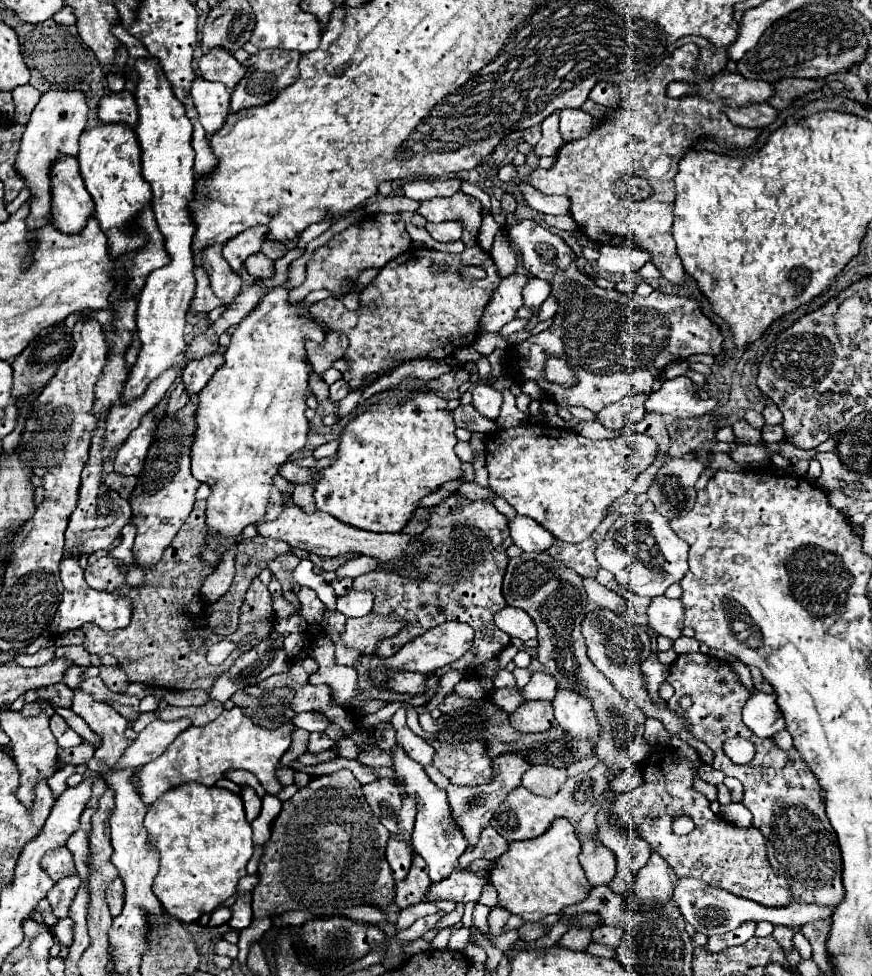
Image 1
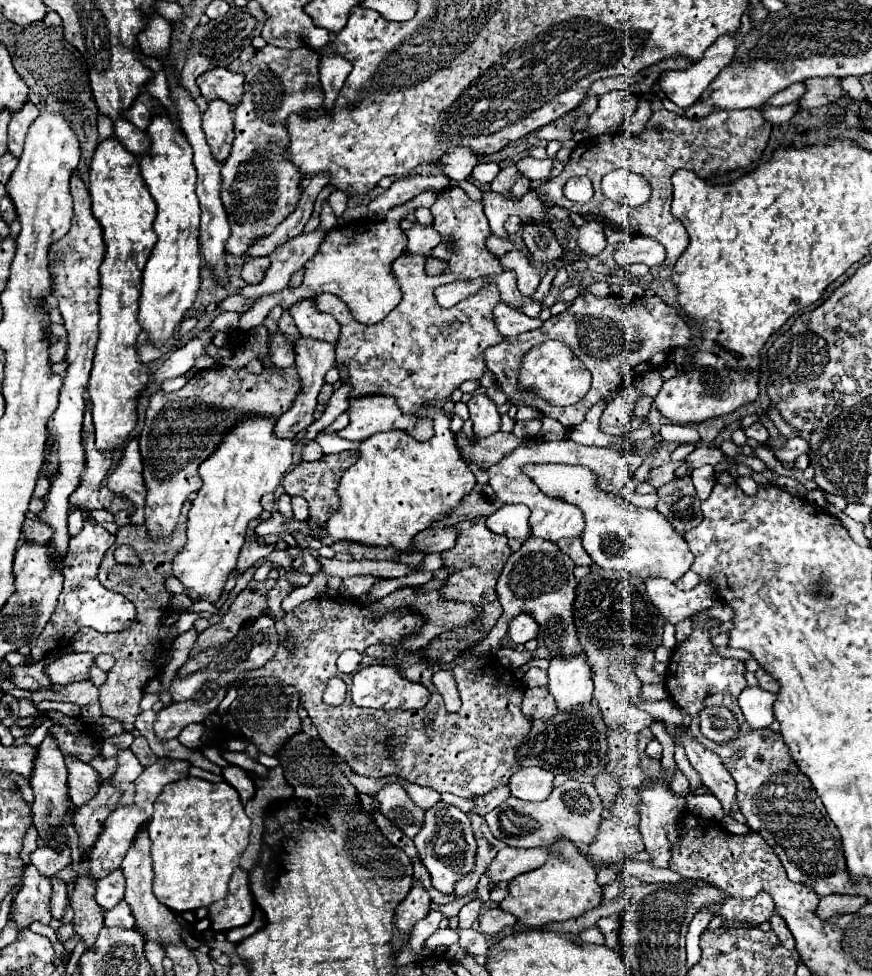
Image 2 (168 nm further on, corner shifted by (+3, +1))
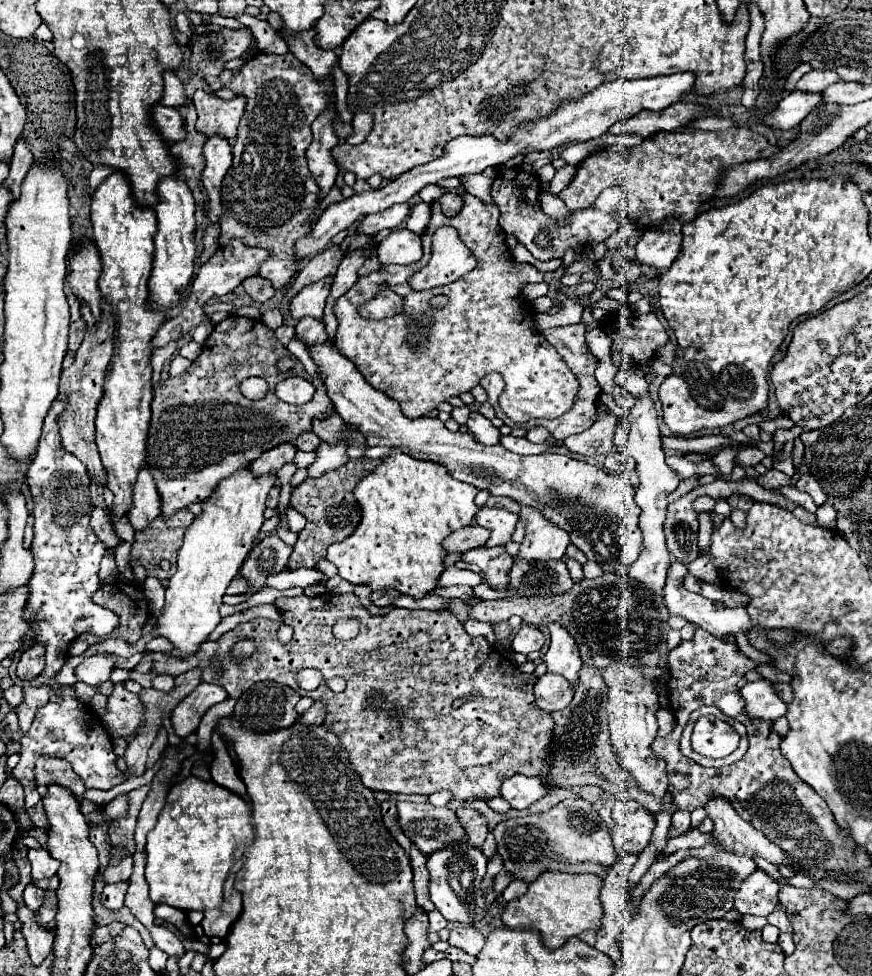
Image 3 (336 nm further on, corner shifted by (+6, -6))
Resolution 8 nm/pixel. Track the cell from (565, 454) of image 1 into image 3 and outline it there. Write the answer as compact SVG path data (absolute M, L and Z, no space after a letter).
M523 505L519 517L527 523L527 533L515 561L551 561L565 555L571 543L567 531L549 523L543 513L533 507Z

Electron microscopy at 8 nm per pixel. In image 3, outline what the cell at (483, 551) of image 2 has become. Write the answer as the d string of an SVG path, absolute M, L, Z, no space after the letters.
M479 547L463 553L463 561L477 565L483 573L483 581L493 589L505 589L507 577L513 565L513 557L507 555L505 547Z

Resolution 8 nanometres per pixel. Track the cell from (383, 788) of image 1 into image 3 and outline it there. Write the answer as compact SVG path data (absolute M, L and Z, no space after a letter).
M397 803L397 811L399 811L399 825L403 829L403 833L423 851L423 853L433 853L433 851L441 851L449 845L471 845L465 829L461 827L461 821L457 819L455 811L449 807L433 807L431 803Z

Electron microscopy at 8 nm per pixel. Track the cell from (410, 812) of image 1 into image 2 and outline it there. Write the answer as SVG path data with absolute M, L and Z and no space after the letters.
M384 776L384 780L390 780L390 782L400 784L400 786L408 792L410 800L412 800L418 808L422 808L422 810L434 806L434 804L440 800L440 794L438 794L436 790L424 788L424 786L418 786L418 784L412 784L412 782L408 782L408 780L400 778L400 776Z

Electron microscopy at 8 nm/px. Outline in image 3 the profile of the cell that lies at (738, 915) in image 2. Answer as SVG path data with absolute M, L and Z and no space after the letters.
M753 871L735 895L735 909L741 915L761 915L767 917L779 903L777 899L779 883L765 871Z

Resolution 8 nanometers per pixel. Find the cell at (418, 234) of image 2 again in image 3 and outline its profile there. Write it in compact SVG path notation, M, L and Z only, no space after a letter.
M405 227L391 231L377 245L377 259L381 259L381 265L391 265L391 263L409 265L419 261L421 255L423 255L421 237Z

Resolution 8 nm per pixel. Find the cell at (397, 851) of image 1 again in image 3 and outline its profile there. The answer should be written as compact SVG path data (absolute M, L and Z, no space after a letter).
M383 801L381 803L381 813L383 813L383 821L385 821L385 827L391 831L391 835L397 839L397 843L401 847L405 847L405 851L409 851L411 847L411 841L405 837L405 833L401 831L399 823L397 823L397 803L395 801Z

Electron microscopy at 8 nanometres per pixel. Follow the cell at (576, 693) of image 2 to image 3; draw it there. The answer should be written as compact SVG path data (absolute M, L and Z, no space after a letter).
M549 623L547 627L551 633L551 645L543 661L547 663L547 669L551 673L563 675L575 687L579 679L579 669L583 665L577 643L561 623Z

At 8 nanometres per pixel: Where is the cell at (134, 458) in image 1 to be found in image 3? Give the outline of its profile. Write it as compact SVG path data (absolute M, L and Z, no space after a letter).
M147 469L139 471L137 483L133 487L133 499L135 503L129 511L129 521L135 531L143 531L155 517L159 517L161 511L161 497L157 495L157 487Z

